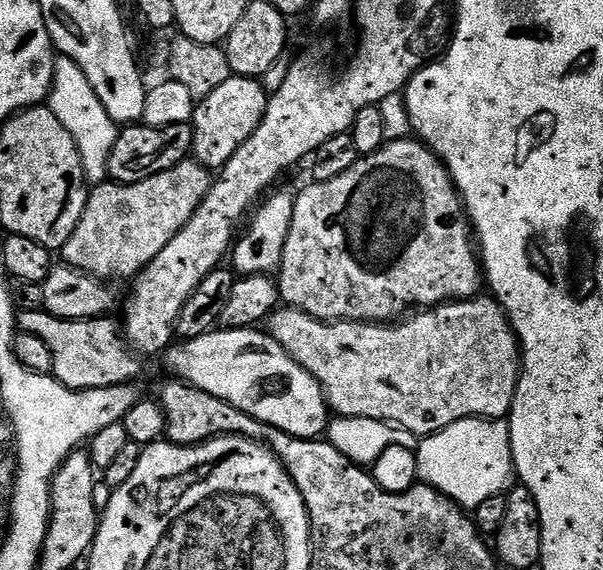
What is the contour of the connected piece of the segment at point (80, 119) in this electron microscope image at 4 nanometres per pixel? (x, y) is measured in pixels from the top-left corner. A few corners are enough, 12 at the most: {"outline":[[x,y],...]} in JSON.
{"outline":[[74,60],[53,65],[47,107],[106,183],[119,125]]}

